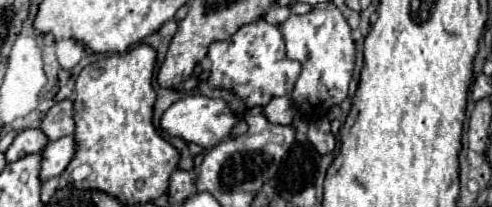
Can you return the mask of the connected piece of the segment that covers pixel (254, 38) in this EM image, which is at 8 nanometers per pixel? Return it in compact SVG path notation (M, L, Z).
M264 19L242 25L226 41L212 43L208 51L208 67L210 67L208 85L224 87L238 93L248 107L254 105L264 107L272 97L288 95L300 73L298 61L286 57L286 47L280 29L276 25L268 25Z

